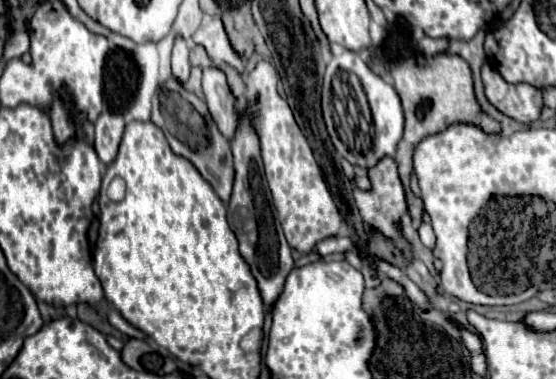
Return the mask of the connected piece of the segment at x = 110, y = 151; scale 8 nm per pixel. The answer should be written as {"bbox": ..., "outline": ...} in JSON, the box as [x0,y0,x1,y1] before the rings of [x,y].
{"bbox":[93,111,125,165],"outline":[[[103,111],[99,119],[95,121],[95,141],[93,143],[103,163],[109,165],[115,159],[121,137],[123,137],[123,129],[125,129],[125,121],[123,121],[123,115],[119,113]]]}

